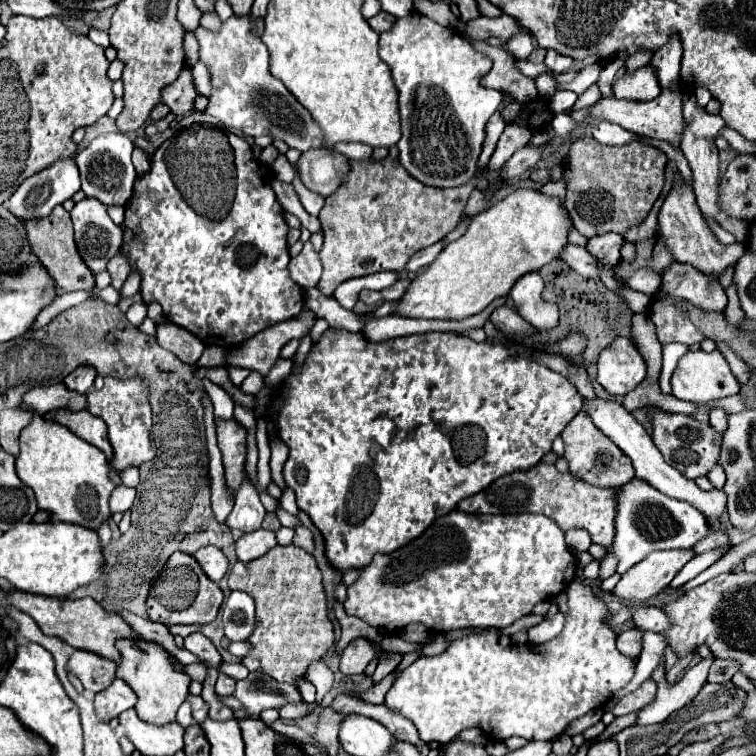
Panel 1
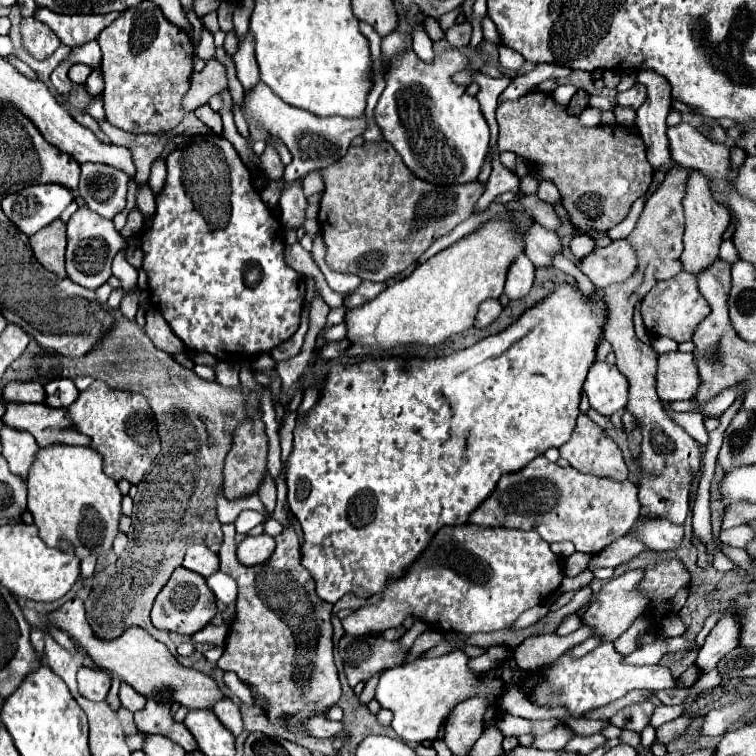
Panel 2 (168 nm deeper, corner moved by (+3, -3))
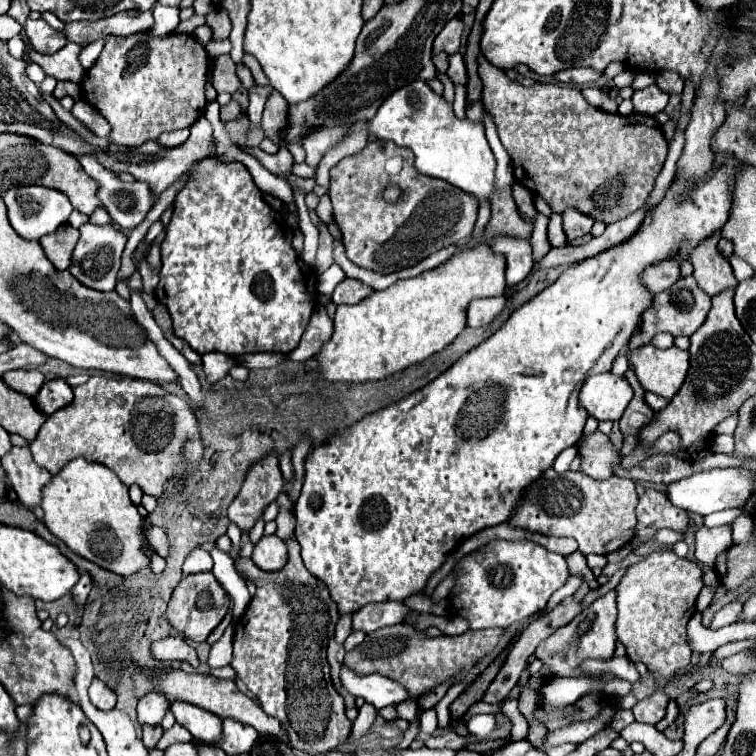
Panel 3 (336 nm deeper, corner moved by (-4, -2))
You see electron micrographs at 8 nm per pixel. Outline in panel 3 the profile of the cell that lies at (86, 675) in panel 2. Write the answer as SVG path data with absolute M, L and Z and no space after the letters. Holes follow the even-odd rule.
M94 679L94 681L92 681L88 693L90 693L90 701L92 701L94 707L98 707L98 709L102 709L102 711L114 709L114 705L116 705L116 695L114 695L114 691L110 691L110 687L106 687L100 679Z

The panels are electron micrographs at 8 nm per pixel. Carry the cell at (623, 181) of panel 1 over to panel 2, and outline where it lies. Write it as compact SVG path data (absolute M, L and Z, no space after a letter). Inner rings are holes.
M529 92L515 102L501 102L497 106L497 124L499 124L499 150L511 150L517 156L525 156L531 164L543 166L543 176L547 176L561 192L563 206L579 232L595 230L607 232L625 220L631 204L645 196L651 180L653 168L647 162L645 146L639 136L619 128L619 126L595 126L583 128L577 122L577 116L569 116L567 108L557 104L551 94L545 92Z

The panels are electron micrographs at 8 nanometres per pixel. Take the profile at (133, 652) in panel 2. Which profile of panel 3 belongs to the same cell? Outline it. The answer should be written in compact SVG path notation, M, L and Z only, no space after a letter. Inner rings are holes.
M174 669L174 671L166 671L166 675L162 675L162 679L158 681L158 691L162 691L168 701L190 701L192 705L196 707L202 707L210 713L216 713L220 719L234 719L234 721L240 721L244 725L250 725L254 727L258 733L270 733L270 735L276 735L278 739L286 741L288 743L288 733L280 727L280 721L266 715L264 709L250 697L246 697L242 691L238 691L236 683L234 681L224 681L224 679L216 679L216 677L210 677L210 675L198 675L198 673L184 673L180 669Z

